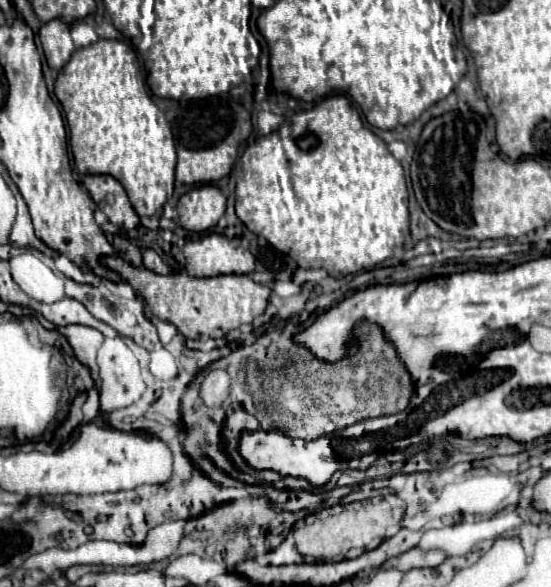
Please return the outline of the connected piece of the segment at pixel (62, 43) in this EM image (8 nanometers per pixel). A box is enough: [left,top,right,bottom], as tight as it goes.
[40,19,74,69]

